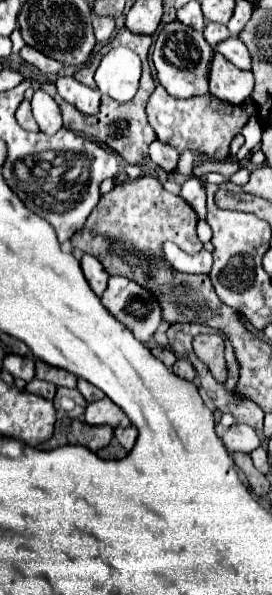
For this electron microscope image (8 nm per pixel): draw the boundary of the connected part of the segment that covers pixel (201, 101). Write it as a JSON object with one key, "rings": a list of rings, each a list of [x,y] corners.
{"rings":[[[162,85],[154,89],[146,107],[148,123],[154,127],[160,141],[172,143],[172,147],[176,147],[180,153],[184,149],[194,149],[194,151],[208,153],[212,159],[218,159],[218,161],[230,155],[228,145],[232,137],[240,133],[240,129],[248,123],[250,115],[254,113],[256,113],[256,107],[252,99],[248,99],[244,105],[230,105],[216,99],[214,95],[180,101],[180,99],[172,99]]]}

